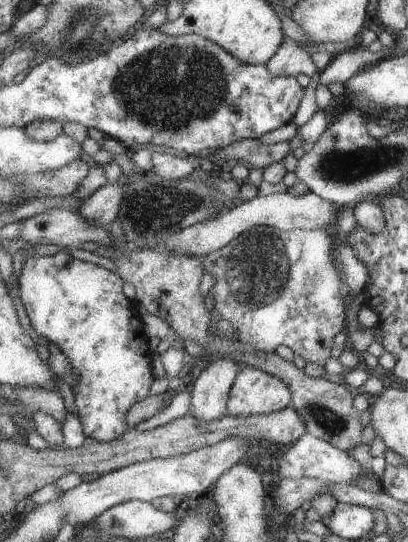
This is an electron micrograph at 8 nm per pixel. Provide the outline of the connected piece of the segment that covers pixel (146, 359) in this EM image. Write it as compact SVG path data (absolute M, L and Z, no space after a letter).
M63 252L51 256L27 258L24 261L23 271L21 271L21 275L19 275L17 279L18 286L21 287L21 289L19 289L21 301L23 301L23 305L25 305L26 313L30 318L30 323L36 336L45 343L55 343L75 370L75 374L77 375L75 381L77 381L77 384L72 391L73 401L77 408L79 421L81 421L81 425L83 425L83 429L85 430L85 435L101 443L113 443L120 440L124 437L124 434L127 434L128 430L131 429L129 423L127 423L127 413L129 413L129 409L149 397L151 385L153 385L153 381L156 378L152 371L151 363L154 353L149 349L149 335L148 332L145 331L144 321L136 310L136 301L127 298L127 295L123 293L123 287L125 287L126 281L116 272L109 271L109 269L105 269L105 267L99 267L99 265L90 262L75 259L71 254Z

